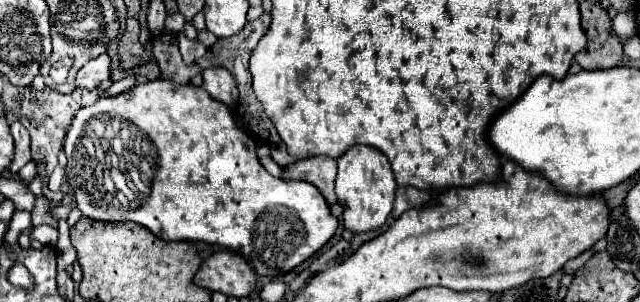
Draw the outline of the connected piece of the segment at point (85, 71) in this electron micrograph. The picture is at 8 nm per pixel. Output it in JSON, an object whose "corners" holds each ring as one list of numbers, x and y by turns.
{"corners":[[102,53,100,57,88,61,76,75,76,87,78,89,96,89,100,81,110,79,110,57]]}

